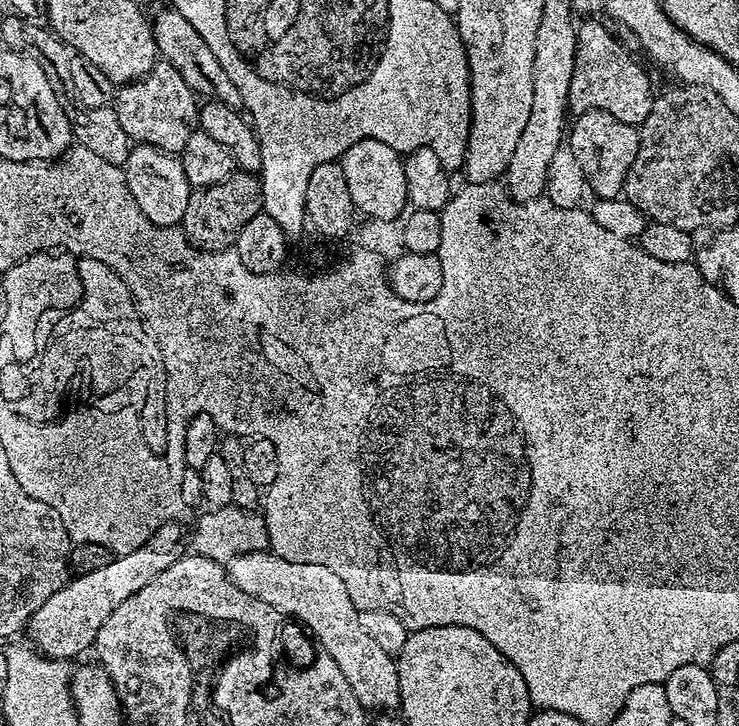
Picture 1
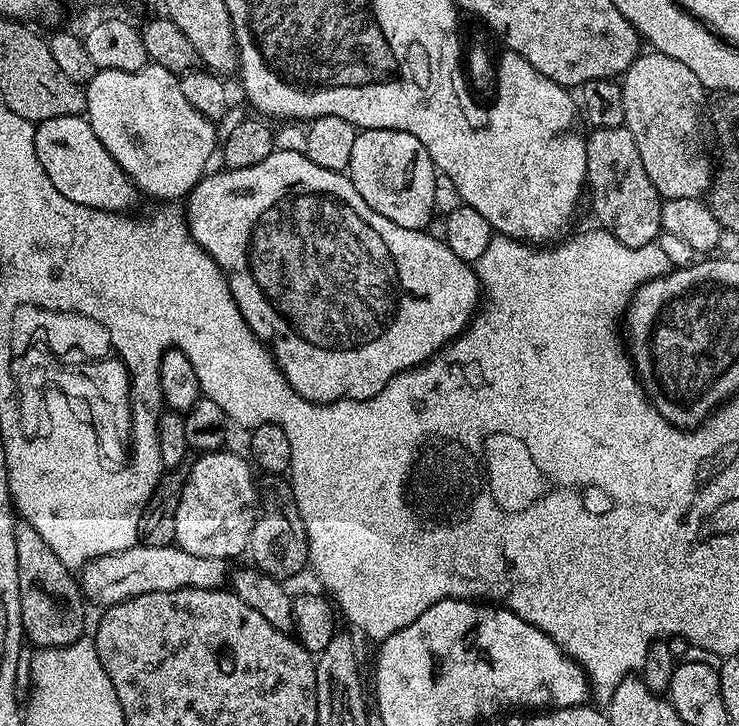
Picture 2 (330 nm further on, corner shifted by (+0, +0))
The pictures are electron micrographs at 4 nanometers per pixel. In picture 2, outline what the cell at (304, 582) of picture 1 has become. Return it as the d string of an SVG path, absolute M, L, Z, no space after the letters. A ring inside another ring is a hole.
M137 543L135 548L127 548L124 552L94 558L84 565L82 575L85 597L99 606L111 606L147 592L169 592L183 588L223 589L230 576L230 564L218 558L198 558L175 546Z

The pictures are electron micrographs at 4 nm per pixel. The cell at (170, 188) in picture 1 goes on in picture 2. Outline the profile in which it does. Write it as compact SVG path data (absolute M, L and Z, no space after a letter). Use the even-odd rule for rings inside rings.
M149 63L145 68L133 72L102 68L86 85L88 110L86 119L94 130L98 142L110 150L114 162L131 178L141 193L153 196L156 200L176 200L187 197L198 181L204 179L209 171L208 163L212 160L212 151L217 151L217 125L208 120L186 98L180 89L180 76L162 66Z

